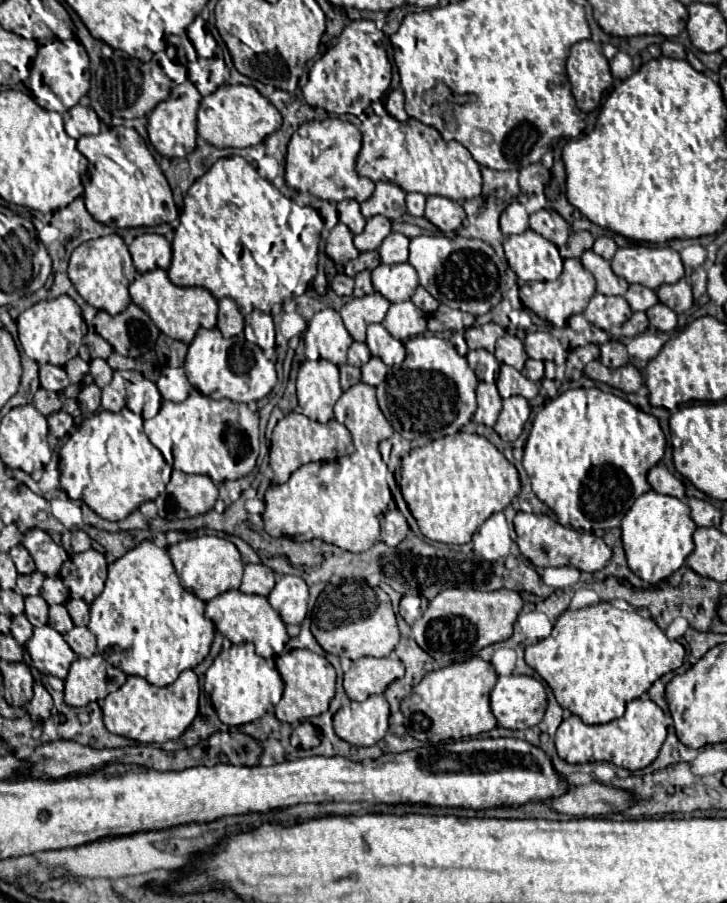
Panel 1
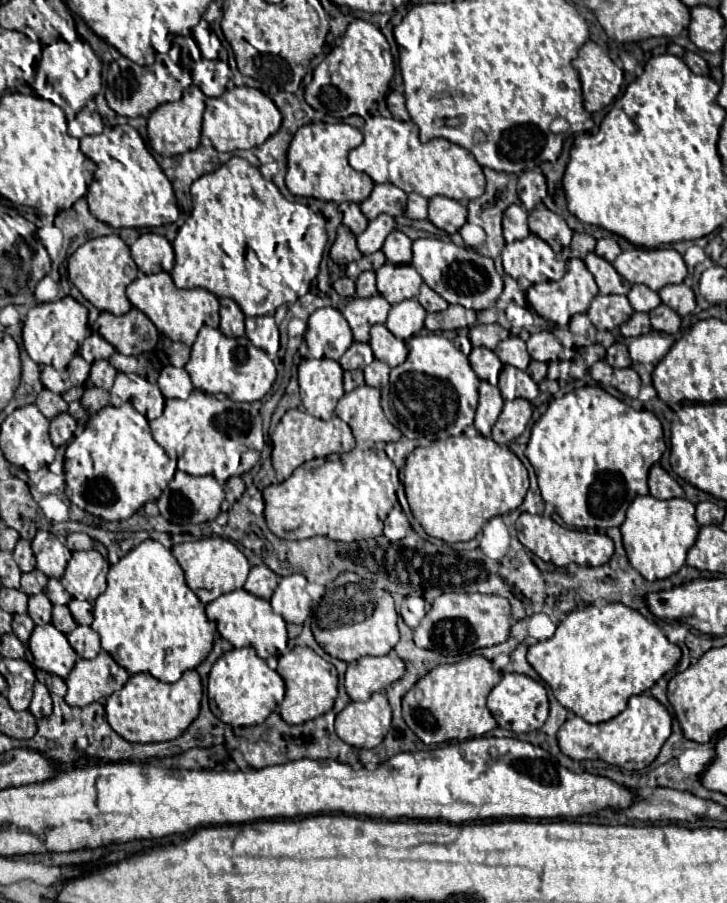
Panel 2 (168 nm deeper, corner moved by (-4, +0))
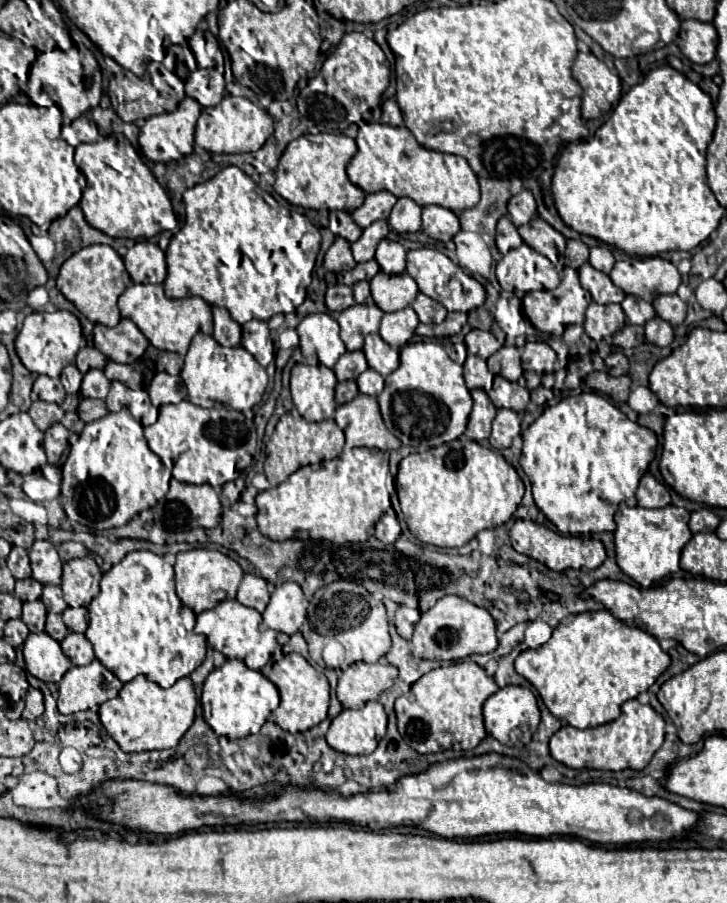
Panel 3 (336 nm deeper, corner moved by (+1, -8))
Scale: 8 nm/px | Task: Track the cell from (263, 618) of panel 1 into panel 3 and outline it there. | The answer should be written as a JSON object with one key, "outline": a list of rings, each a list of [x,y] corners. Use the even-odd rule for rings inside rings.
{"outline":[[[224,600],[216,608],[206,610],[206,612],[202,612],[202,614],[196,616],[194,632],[196,634],[204,634],[206,640],[208,640],[208,644],[214,650],[222,652],[226,658],[238,658],[248,668],[260,670],[262,666],[266,666],[270,662],[272,652],[278,646],[276,632],[270,630],[270,628],[262,632],[260,630],[260,622],[262,622],[262,616],[254,608],[248,608],[248,606],[240,604],[238,600]]]}

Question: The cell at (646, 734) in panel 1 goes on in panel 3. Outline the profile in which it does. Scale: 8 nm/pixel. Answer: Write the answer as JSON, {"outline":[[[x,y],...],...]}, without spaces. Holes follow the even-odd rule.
{"outline":[[[628,700],[622,704],[622,714],[602,726],[578,730],[574,726],[562,726],[550,738],[550,754],[556,762],[568,768],[594,768],[594,770],[642,770],[654,752],[664,742],[664,718],[648,704]]]}

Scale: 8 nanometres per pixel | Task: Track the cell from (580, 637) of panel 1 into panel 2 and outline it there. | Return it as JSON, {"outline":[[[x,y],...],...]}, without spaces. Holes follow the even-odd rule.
{"outline":[[[605,602],[605,604],[589,604],[579,612],[569,612],[549,640],[529,646],[527,660],[541,676],[541,680],[549,684],[561,706],[575,712],[589,724],[599,724],[621,714],[631,696],[643,694],[661,676],[671,672],[681,660],[681,648],[677,644],[671,644],[661,632],[661,628],[649,622],[637,610],[625,604]]]}

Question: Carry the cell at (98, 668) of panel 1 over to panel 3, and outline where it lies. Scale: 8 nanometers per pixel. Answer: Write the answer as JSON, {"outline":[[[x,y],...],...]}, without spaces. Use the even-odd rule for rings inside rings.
{"outline":[[[98,660],[88,666],[72,666],[58,688],[58,710],[74,714],[80,710],[96,708],[102,702],[118,696],[122,682],[106,670]]]}

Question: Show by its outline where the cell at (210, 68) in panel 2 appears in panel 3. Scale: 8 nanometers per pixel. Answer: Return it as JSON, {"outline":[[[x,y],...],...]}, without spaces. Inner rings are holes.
{"outline":[[[198,68],[186,78],[186,94],[201,106],[216,106],[225,95],[225,79],[215,68]]]}

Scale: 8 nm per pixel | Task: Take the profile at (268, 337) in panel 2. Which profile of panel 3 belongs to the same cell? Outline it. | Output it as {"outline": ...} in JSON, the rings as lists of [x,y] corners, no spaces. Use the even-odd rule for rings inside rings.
{"outline":[[[250,320],[242,325],[241,345],[262,364],[268,366],[274,360],[274,342],[270,340],[267,322]]]}

